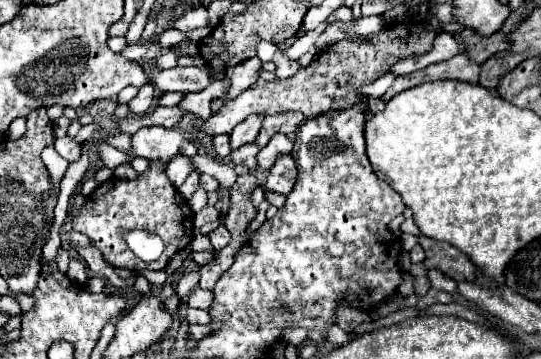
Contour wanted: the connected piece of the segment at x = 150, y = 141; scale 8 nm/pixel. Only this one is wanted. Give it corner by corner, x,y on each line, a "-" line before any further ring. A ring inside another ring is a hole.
142,127
132,137
134,153
146,159
160,159
164,163
178,155
196,155
196,145
182,127

